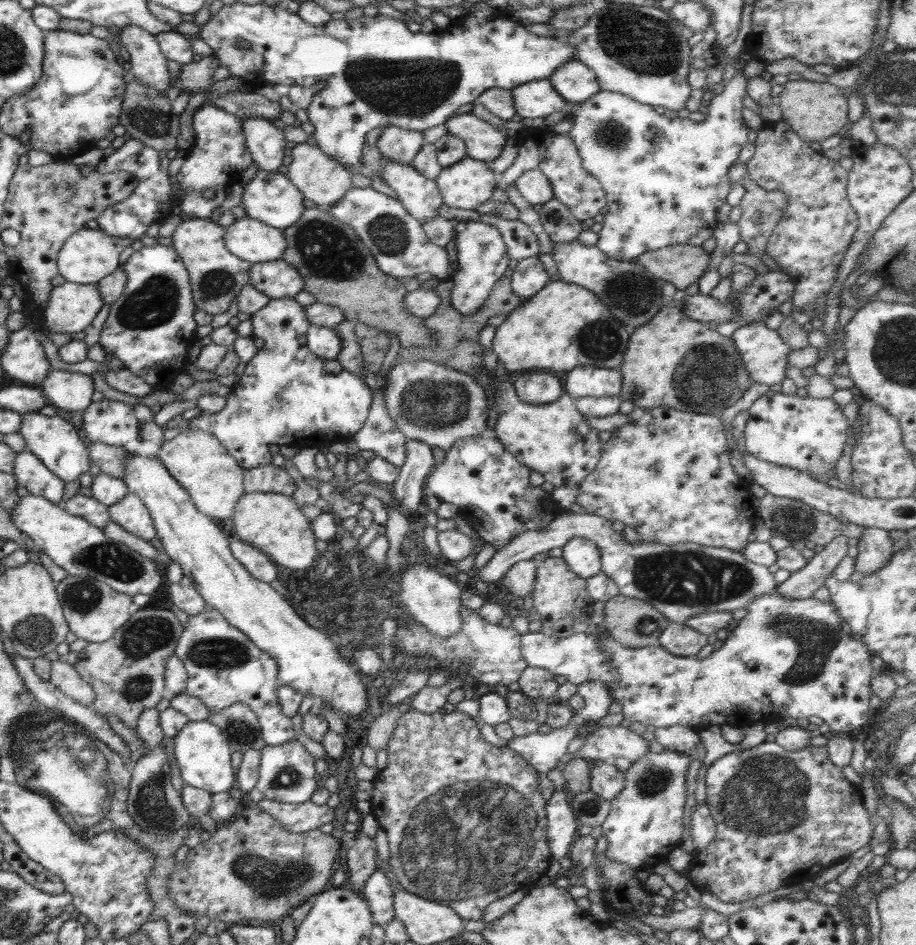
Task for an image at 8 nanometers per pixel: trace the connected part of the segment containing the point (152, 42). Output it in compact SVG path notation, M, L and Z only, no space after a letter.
M128 25L128 27L124 27L124 29L117 32L122 38L120 45L123 45L130 55L131 70L135 78L146 86L151 86L160 92L171 94L169 92L171 76L168 73L167 59L160 51L156 36L140 29L140 27L134 27L134 25Z

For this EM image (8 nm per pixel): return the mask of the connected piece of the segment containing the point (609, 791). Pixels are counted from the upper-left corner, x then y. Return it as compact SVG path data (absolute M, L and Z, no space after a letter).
M593 760L589 777L590 791L594 791L607 801L618 796L621 788L624 788L624 773L614 765L606 764L601 760Z

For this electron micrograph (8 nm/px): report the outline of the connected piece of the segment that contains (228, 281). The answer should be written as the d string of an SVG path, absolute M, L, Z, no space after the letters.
M210 219L182 220L172 237L172 247L180 255L189 272L192 300L198 309L213 315L222 314L229 308L230 301L249 284L251 263L240 259L226 248L223 236L225 227Z

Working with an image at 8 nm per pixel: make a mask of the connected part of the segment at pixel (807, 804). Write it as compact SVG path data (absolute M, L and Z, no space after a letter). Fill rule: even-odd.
M768 739L759 746L754 746L754 748L740 750L738 753L725 754L722 758L715 760L707 769L705 784L707 786L705 802L707 802L714 819L717 833L711 844L706 848L697 849L691 860L687 878L697 890L702 893L714 894L722 902L744 902L745 900L755 899L761 894L766 894L766 892L776 890L780 886L794 886L806 880L813 880L822 870L850 857L859 848L864 848L873 835L874 822L872 821L872 815L864 808L861 789L850 783L842 775L841 767L836 766L829 759L826 747L808 745L798 751L789 751L779 746L775 741Z

